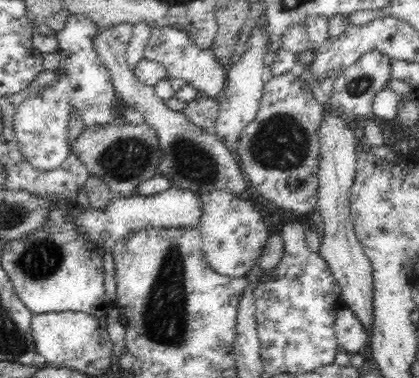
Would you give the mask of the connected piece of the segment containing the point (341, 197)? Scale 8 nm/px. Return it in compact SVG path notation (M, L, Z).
M325 110L320 122L320 160L318 198L315 210L320 212L324 222L324 237L319 248L320 257L328 264L341 289L343 305L353 312L370 335L374 328L374 279L371 261L355 236L350 215L350 189L356 174L357 153L360 141L352 131L353 126L336 112Z

